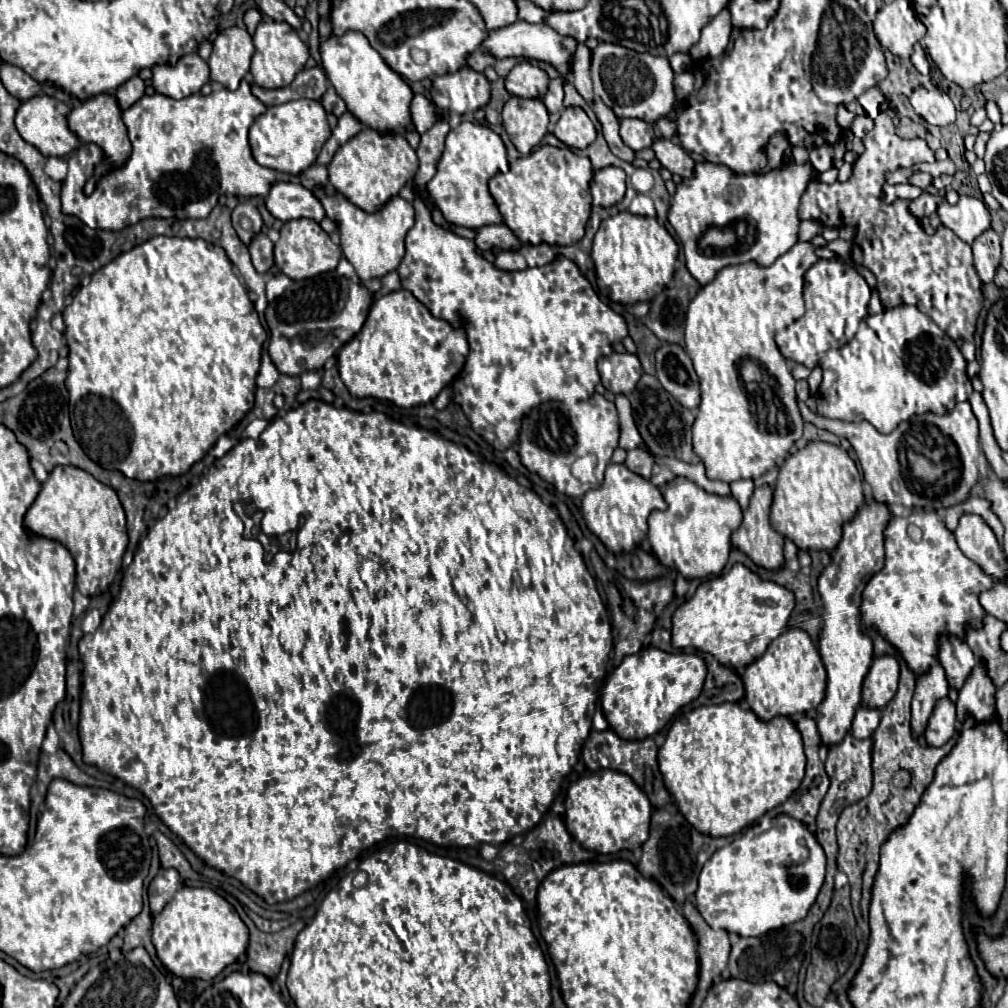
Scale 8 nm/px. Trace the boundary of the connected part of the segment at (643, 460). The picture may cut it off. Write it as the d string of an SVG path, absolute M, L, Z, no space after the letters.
M638 446L634 450L628 450L626 466L632 472L644 476L644 478L650 478L650 472L652 472L652 466L654 466L654 456L648 450L644 450L642 446Z

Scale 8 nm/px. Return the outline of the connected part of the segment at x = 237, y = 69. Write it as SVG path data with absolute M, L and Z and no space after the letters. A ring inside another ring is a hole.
M226 28L216 40L208 60L210 80L216 80L228 90L236 90L242 76L250 68L250 58L254 54L252 36L244 28Z

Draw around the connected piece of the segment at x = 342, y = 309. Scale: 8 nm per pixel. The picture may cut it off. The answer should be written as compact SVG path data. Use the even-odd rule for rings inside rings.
M326 272L320 276L308 278L308 280L294 282L278 300L268 304L266 314L264 314L266 324L270 328L268 354L270 354L272 362L286 376L300 376L308 370L320 370L324 366L324 362L330 356L338 354L338 350L362 328L370 304L372 304L372 294L362 284L352 284L350 280L346 280L334 272Z

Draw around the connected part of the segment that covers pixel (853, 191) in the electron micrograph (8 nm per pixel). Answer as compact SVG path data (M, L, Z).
M884 103L880 106L879 115L873 120L874 130L864 140L866 150L854 162L852 176L846 182L824 184L812 180L808 184L808 190L800 198L800 220L816 220L824 226L840 228L842 216L846 226L856 228L850 258L854 264L874 272L884 308L912 304L932 318L952 340L970 340L984 306L982 280L976 274L970 244L956 238L956 234L942 224L934 234L926 234L920 220L908 210L908 200L896 200L892 204L882 200L886 172L916 162L934 162L934 152L924 140L904 140L894 132L887 108Z

